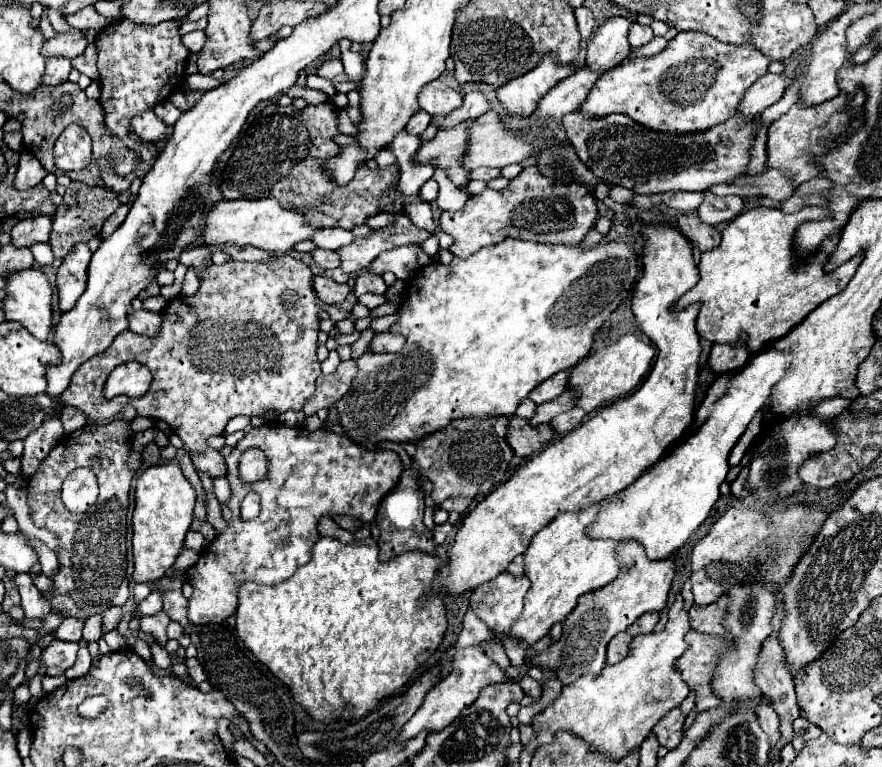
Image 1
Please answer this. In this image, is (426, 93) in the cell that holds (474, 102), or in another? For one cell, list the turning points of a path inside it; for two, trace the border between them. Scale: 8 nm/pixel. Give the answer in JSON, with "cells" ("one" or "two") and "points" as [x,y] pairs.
{"cells":"two","points":[[432,118],[438,116],[445,116],[446,114],[455,111],[455,109],[461,108],[461,105],[463,105],[464,95]]}

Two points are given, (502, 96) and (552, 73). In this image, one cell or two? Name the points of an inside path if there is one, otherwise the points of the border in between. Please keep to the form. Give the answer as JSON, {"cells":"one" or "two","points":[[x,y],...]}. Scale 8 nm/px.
{"cells":"one","points":[[528,86]]}

